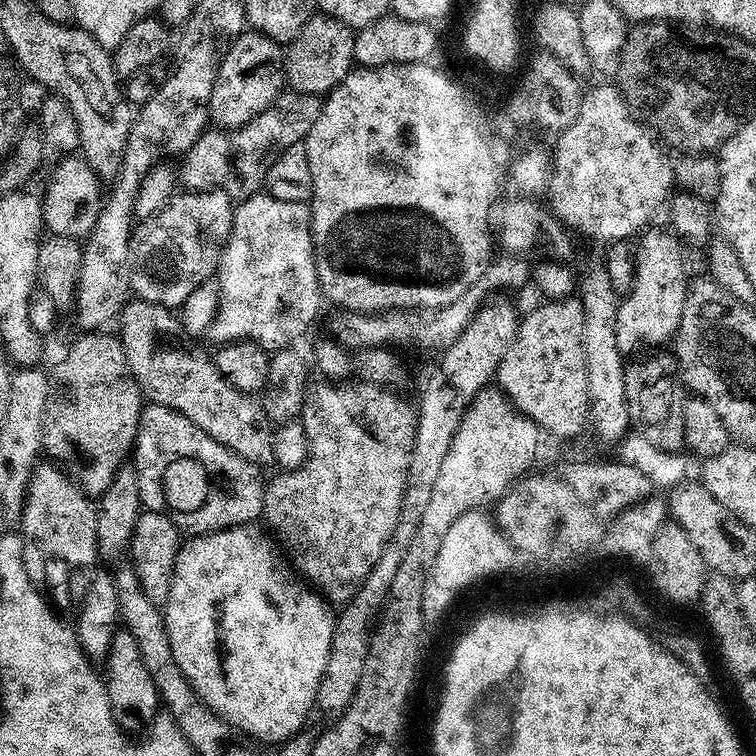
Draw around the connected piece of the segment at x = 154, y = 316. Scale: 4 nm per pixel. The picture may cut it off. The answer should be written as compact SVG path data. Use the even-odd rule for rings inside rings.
M139 298L129 299L118 317L118 339L124 353L126 362L130 366L130 374L134 374L137 386L141 393L151 403L161 404L178 414L182 414L198 430L202 430L214 442L226 446L234 454L238 454L248 464L257 466L271 465L274 461L274 425L266 414L263 403L255 395L239 392L222 374L218 374L218 366L211 355L208 356L200 348L191 348L189 337L186 335L180 317L173 309L155 304L149 300Z

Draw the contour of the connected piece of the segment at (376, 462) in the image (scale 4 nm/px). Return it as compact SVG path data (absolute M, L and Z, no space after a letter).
M351 382L321 383L309 383L308 393L304 395L304 405L300 411L298 421L306 430L306 438L308 439L308 457L306 462L302 462L302 466L297 468L277 471L277 476L272 481L269 479L265 483L262 520L263 523L266 522L273 528L271 531L274 533L275 539L282 545L283 551L286 553L287 559L294 565L295 571L313 589L323 593L329 601L337 600L337 602L343 602L351 600L353 594L356 593L358 585L366 578L366 574L370 574L374 562L378 562L378 554L382 554L382 546L386 546L386 542L398 522L398 514L402 506L402 494L406 486L406 474L408 473L408 456L412 453L412 443L416 440L416 418L418 412L413 405L411 408L406 401L399 400L392 393L392 390L387 387L380 387L377 384L363 382L353 382L354 384L350 384Z

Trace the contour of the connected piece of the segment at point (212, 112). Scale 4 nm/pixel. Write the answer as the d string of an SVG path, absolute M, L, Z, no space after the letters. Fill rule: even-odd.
M245 30L232 43L226 58L222 58L222 66L214 82L214 94L210 94L209 121L216 128L246 126L250 118L258 118L262 110L270 107L285 88L284 48L261 32Z

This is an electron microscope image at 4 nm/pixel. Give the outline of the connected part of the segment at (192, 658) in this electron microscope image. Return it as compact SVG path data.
M241 526L225 528L223 532L196 534L189 539L192 540L189 544L188 541L181 543L174 578L170 586L170 598L163 609L163 614L170 634L170 646L174 646L174 658L178 658L178 666L182 666L186 678L192 683L201 700L209 704L231 728L236 729L245 737L253 736L253 738L248 738L253 741L265 740L266 743L276 746L299 733L308 720L308 711L313 711L318 682L322 682L322 674L326 670L326 662L332 645L334 616L333 613L328 613L327 606L329 605L293 571L289 561L282 555L281 549L274 543L273 537L268 536L263 536L256 526Z

